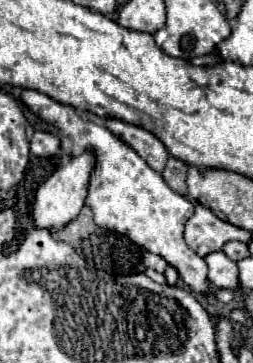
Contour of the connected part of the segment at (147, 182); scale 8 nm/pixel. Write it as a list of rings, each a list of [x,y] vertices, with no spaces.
[[[22,90],[22,102],[42,120],[52,122],[60,128],[62,148],[66,148],[72,156],[84,152],[86,148],[94,150],[96,168],[90,176],[90,188],[86,198],[86,204],[94,212],[94,222],[102,228],[114,230],[130,238],[144,250],[162,256],[170,266],[178,270],[180,280],[192,292],[208,294],[210,282],[206,260],[196,252],[190,252],[182,236],[186,220],[194,214],[194,206],[190,204],[190,200],[174,192],[158,172],[154,172],[128,144],[116,138],[108,128],[82,120],[68,104],[56,102],[54,98],[36,90]]]

